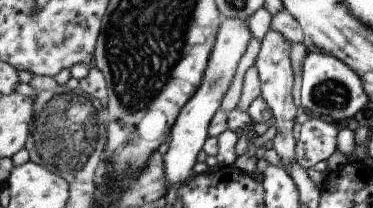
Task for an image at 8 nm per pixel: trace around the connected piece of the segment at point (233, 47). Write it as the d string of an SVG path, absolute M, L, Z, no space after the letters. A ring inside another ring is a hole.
M236 17L222 18L199 89L183 106L169 134L169 149L163 156L165 175L168 181L167 192L176 182L184 182L194 174L192 168L201 159L205 140L209 137L208 129L211 120L214 118L215 112L220 110L220 103L232 84L238 61L246 52L246 47L252 37L248 20Z

